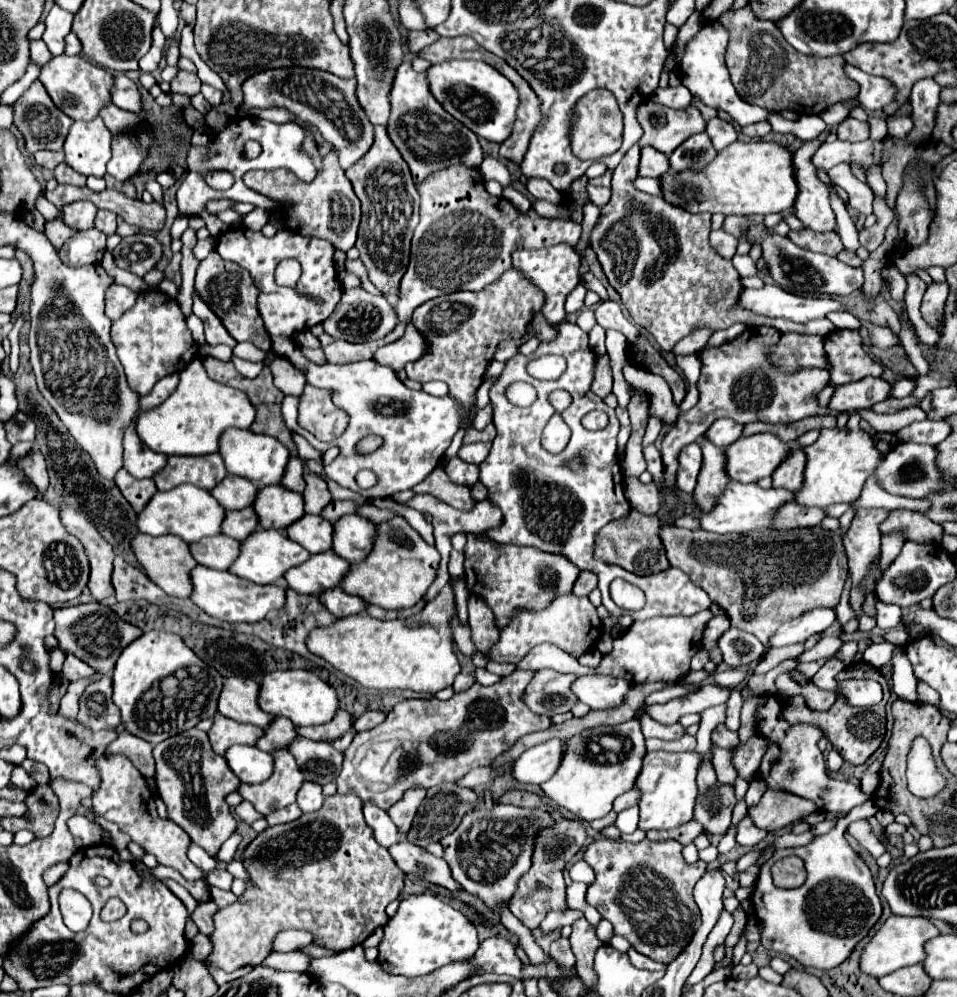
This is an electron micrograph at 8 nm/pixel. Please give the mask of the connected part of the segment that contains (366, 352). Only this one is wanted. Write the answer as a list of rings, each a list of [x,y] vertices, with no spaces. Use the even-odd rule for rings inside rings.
[[[383,339],[372,343],[348,343],[348,341],[334,341],[332,345],[324,347],[324,357],[328,363],[353,363],[360,359],[372,359],[380,347],[389,344]]]

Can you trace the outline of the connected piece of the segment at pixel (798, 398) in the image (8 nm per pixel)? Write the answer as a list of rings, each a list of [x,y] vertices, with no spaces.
[[[748,327],[740,337],[734,341],[724,343],[718,349],[708,349],[700,353],[700,361],[704,363],[700,379],[698,379],[698,391],[700,401],[696,407],[686,411],[678,417],[674,427],[668,431],[668,435],[662,441],[662,465],[664,465],[664,479],[662,479],[662,501],[664,501],[664,521],[674,523],[674,513],[680,505],[680,499],[676,497],[676,469],[678,469],[678,453],[682,447],[698,441],[706,429],[722,417],[730,417],[734,421],[740,421],[742,425],[752,421],[764,421],[764,423],[792,423],[814,415],[832,415],[838,417],[840,411],[834,411],[830,407],[818,405],[818,393],[830,383],[830,373],[822,369],[800,369],[800,373],[794,373],[792,377],[780,377],[780,373],[768,373],[764,369],[764,361],[760,361],[760,349],[768,345],[768,341],[780,339],[780,331],[772,327]]]

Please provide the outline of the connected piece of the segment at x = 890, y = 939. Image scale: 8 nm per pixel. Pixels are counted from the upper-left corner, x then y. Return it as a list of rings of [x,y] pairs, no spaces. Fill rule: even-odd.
[[[892,915],[880,927],[880,931],[872,937],[872,941],[866,945],[866,949],[862,953],[860,967],[862,967],[862,971],[866,975],[884,977],[884,975],[888,975],[888,973],[892,973],[896,969],[916,965],[916,963],[926,959],[926,951],[924,951],[926,941],[930,941],[930,939],[934,939],[938,935],[940,935],[938,927],[926,917],[898,917],[898,915]]]

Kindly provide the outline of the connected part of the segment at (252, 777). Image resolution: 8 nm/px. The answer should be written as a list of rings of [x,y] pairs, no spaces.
[[[232,745],[226,761],[242,783],[264,783],[274,771],[274,757],[250,745]]]

